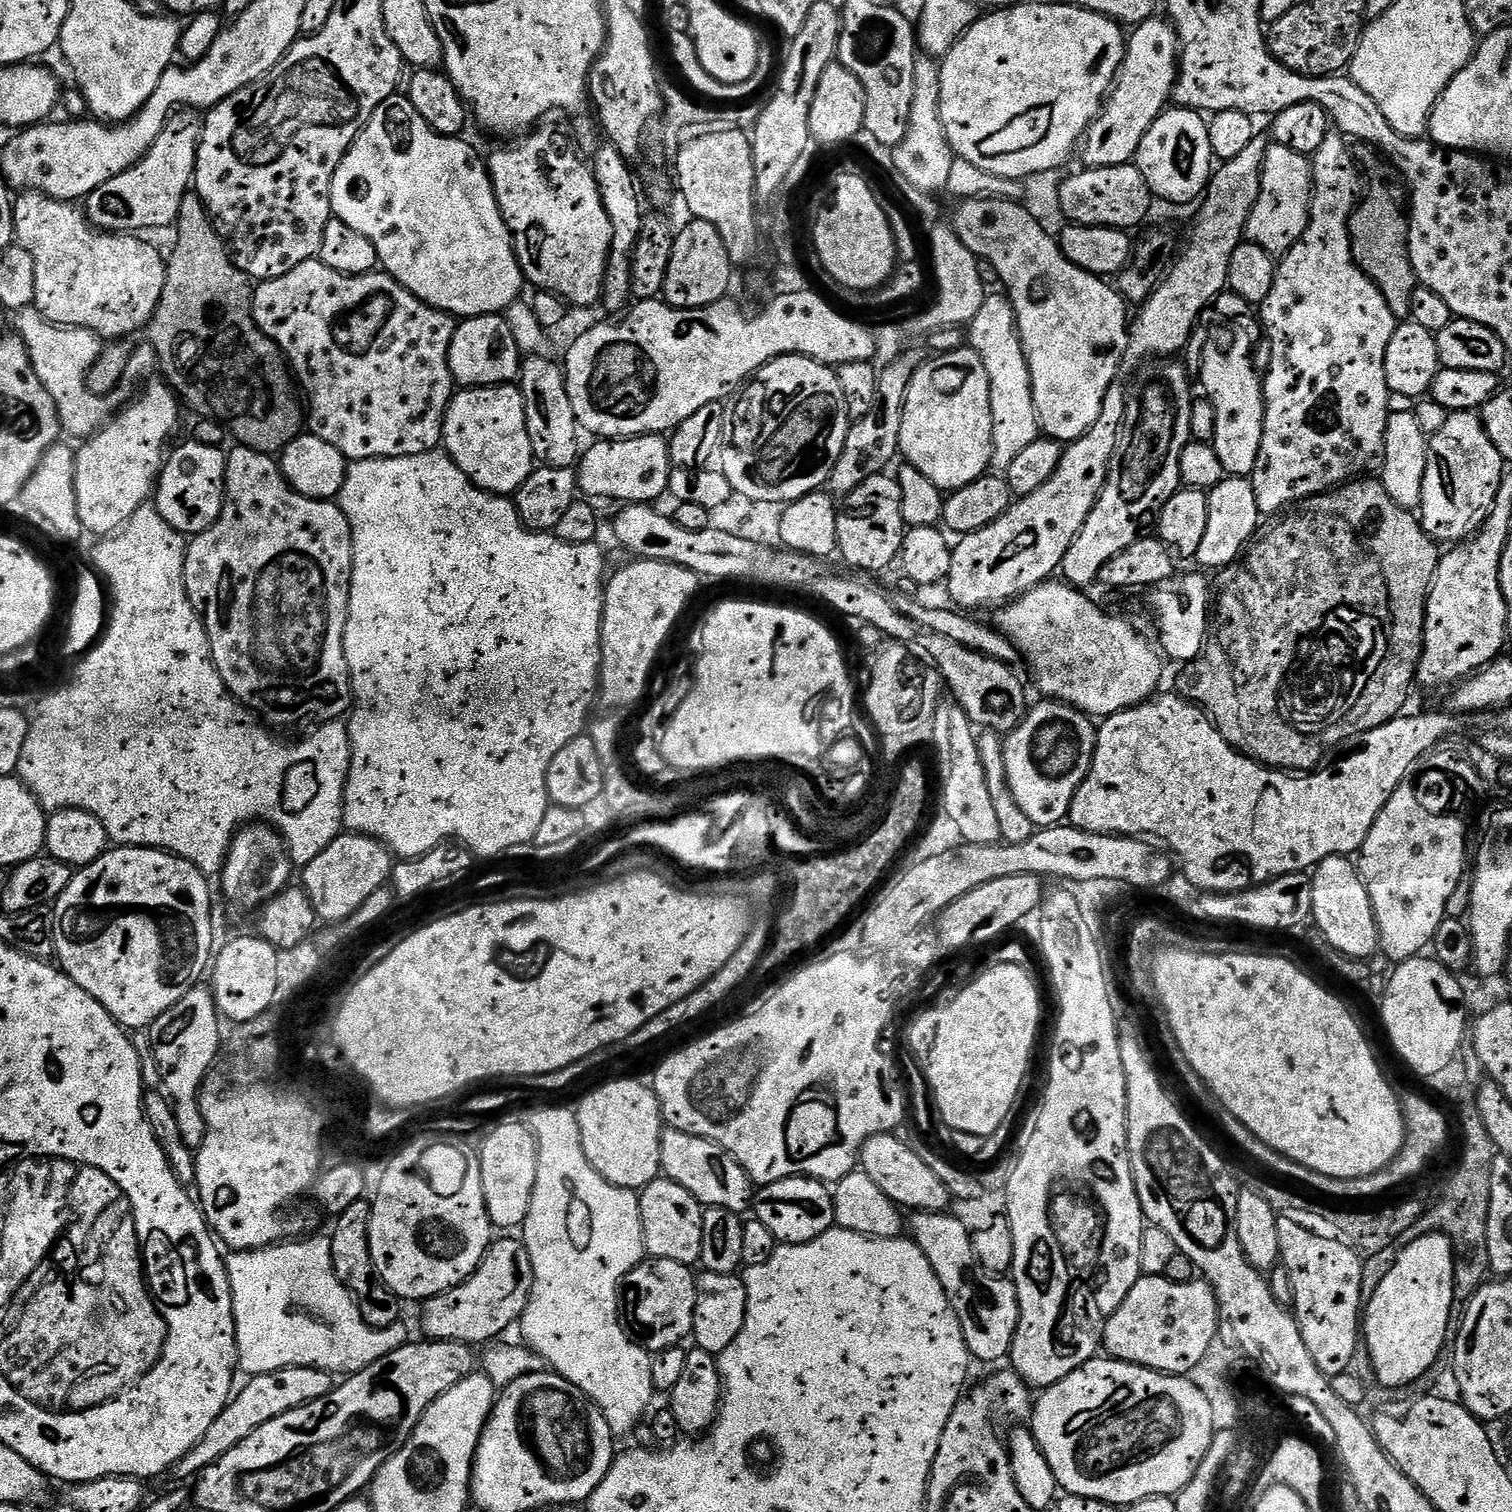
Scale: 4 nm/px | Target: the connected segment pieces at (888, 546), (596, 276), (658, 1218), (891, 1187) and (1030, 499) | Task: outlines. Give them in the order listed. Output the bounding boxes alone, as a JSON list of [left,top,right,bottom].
[[837,474,906,572],[487,111,611,308],[639,1178,704,1266],[859,1134,952,1213],[946,382,1130,610]]

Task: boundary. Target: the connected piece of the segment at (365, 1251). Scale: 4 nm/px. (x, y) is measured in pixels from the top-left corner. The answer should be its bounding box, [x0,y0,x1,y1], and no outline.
[330,1199,402,1328]

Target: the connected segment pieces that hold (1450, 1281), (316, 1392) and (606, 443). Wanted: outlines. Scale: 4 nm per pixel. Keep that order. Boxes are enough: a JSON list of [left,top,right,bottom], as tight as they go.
[[1362,1235,1456,1388],[170,1366,334,1482],[576,433,670,504]]

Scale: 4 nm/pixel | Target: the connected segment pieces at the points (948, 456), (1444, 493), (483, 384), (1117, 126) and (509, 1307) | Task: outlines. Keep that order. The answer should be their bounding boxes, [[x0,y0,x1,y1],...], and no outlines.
[[899,346,992,494],[1418,412,1506,542],[448,315,522,389],[1082,19,1180,168],[423,1239,534,1346]]

